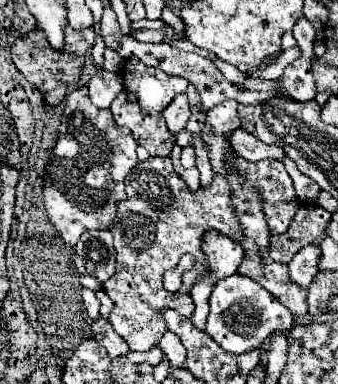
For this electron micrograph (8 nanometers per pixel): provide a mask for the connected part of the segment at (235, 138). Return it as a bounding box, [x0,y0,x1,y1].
[231,129,285,163]

